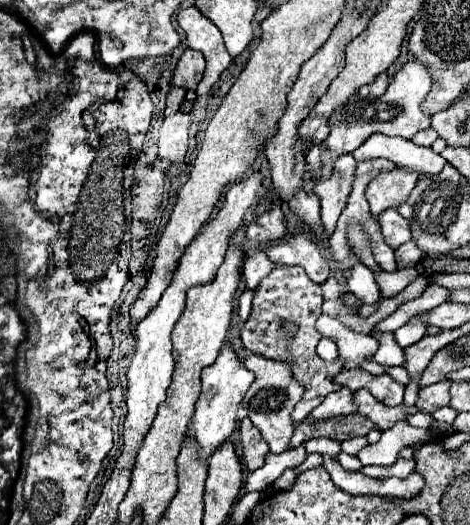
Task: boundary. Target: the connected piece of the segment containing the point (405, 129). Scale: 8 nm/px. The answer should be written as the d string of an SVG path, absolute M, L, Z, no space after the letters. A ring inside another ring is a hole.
M410 60L392 78L384 96L370 98L370 102L366 102L366 106L358 106L360 96L354 94L354 98L350 98L350 102L346 102L346 106L340 106L330 116L332 126L330 126L328 138L316 150L310 148L306 152L306 178L308 180L330 178L334 162L342 154L350 154L354 148L358 148L374 132L382 132L382 134L388 134L388 136L402 136L402 138L410 140L416 132L428 128L430 126L430 116L426 116L420 110L420 106L422 106L426 94L430 92L430 86L432 86L432 78L430 78L428 68L424 64L420 64L418 60ZM370 106L374 106L374 110Z

